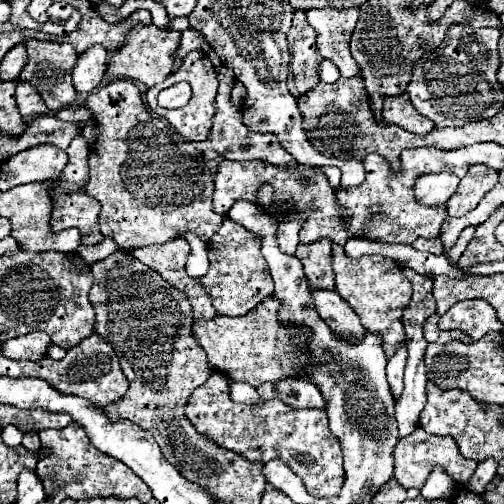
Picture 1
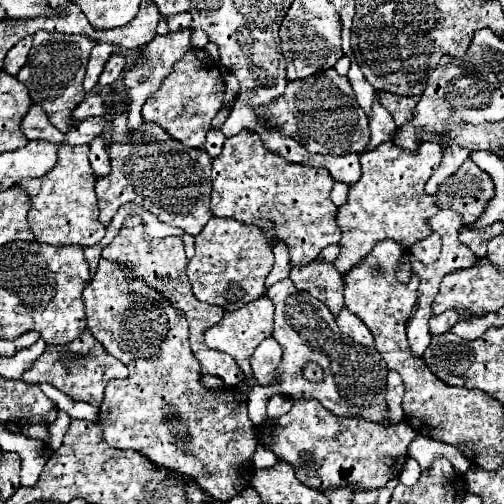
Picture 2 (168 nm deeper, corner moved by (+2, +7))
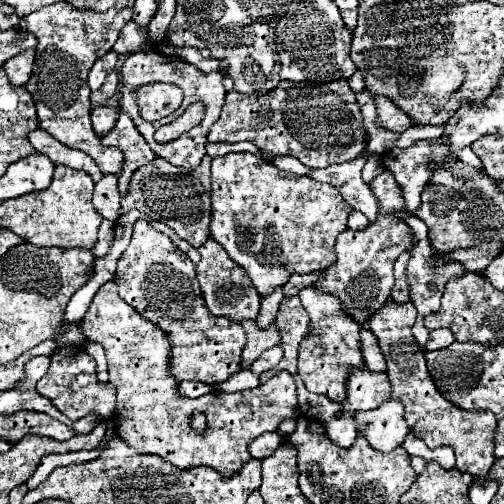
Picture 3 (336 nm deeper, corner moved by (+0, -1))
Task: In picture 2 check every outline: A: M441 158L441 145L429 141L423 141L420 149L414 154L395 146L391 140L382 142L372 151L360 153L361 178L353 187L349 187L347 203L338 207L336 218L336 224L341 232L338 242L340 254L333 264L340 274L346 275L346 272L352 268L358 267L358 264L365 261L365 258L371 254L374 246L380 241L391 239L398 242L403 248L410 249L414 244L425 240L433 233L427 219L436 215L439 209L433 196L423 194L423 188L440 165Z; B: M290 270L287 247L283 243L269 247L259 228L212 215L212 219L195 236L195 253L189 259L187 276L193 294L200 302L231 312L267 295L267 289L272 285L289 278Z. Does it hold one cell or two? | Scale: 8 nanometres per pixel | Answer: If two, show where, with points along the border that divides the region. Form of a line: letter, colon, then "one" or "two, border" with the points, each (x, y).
A: one
B: two, border (273, 247), (274, 259), (272, 267), (264, 280), (264, 285), (267, 288)

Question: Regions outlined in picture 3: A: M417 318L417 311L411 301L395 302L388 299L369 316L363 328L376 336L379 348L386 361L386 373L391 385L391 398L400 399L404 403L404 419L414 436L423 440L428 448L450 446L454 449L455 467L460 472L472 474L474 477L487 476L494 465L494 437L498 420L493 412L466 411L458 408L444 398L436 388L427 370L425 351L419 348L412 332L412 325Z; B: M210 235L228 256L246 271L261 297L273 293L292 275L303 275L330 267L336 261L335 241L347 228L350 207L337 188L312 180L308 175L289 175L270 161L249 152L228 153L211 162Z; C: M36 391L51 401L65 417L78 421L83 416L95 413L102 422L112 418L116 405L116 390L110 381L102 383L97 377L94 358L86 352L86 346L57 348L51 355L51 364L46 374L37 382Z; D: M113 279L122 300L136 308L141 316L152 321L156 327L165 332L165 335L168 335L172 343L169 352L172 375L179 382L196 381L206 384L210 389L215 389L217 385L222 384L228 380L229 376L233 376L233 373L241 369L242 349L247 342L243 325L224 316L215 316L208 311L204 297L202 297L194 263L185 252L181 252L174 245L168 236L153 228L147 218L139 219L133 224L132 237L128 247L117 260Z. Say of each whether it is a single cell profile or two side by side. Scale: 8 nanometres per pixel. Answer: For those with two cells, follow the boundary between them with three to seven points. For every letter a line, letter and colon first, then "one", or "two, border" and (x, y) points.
A: one
B: one
C: one
D: one

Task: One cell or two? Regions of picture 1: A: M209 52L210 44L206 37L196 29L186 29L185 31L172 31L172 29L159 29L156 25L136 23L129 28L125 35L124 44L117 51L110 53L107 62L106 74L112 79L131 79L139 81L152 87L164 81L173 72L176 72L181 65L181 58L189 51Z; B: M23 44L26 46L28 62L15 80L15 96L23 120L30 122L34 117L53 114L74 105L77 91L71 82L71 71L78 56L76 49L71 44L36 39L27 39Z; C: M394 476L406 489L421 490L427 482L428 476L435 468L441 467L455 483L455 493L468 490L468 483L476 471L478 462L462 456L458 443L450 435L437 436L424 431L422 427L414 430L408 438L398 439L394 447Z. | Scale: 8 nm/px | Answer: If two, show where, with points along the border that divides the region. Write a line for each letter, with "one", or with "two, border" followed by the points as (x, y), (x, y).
A: two, border (181, 32), (179, 44), (174, 54), (173, 71)
B: two, border (18, 78), (27, 80), (35, 88), (50, 112)
C: one

